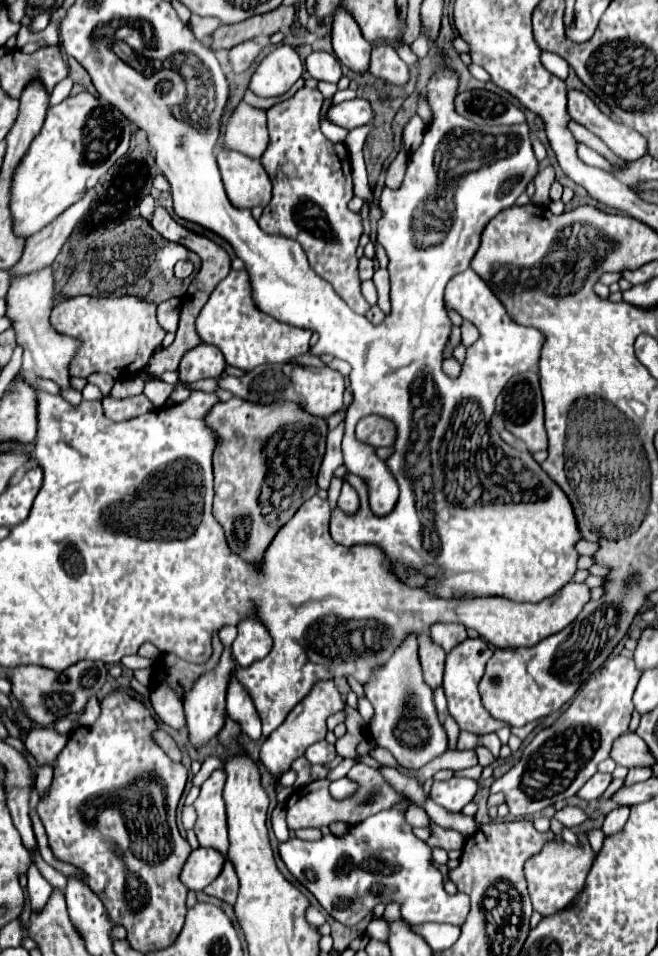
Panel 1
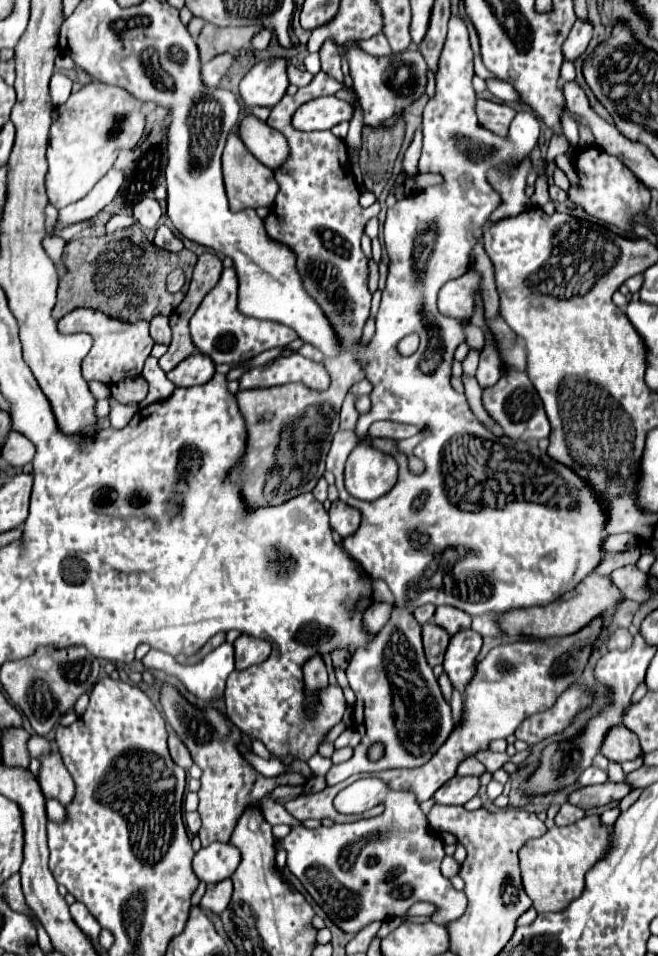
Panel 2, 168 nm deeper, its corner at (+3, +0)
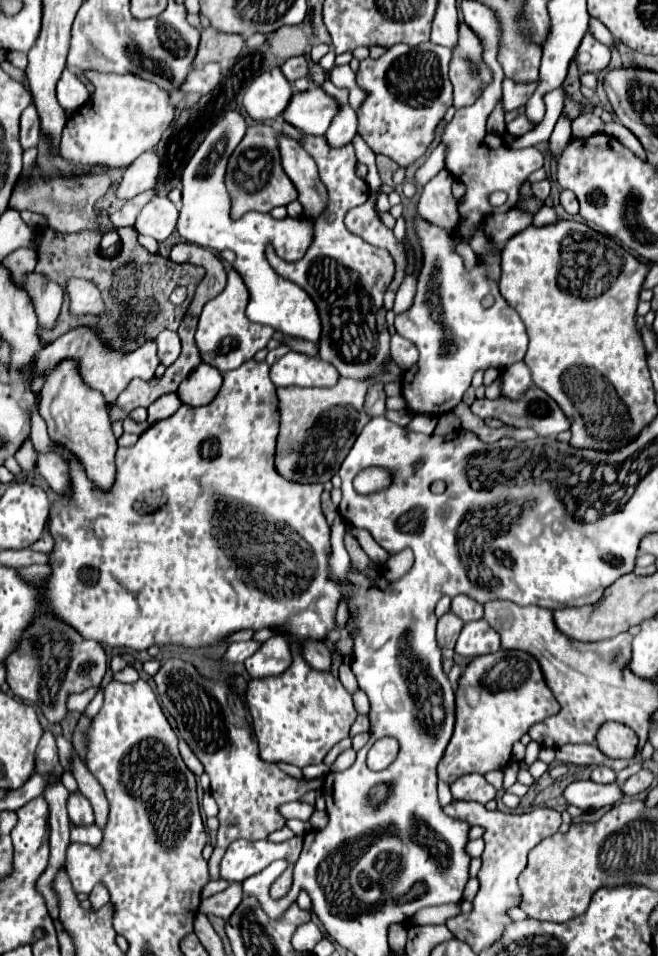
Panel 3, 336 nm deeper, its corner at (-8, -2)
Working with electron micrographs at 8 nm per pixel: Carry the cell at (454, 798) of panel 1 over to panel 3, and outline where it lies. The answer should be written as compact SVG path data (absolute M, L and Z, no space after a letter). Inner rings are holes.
M464 774L456 778L456 782L450 784L450 792L458 800L474 800L480 804L486 804L496 796L494 786L480 774Z

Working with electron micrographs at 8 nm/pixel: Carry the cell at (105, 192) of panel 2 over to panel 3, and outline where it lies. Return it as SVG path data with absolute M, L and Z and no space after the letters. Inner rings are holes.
M146 152L128 166L124 180L118 186L118 198L130 200L144 190L156 188L158 180L160 180L160 158L156 152Z

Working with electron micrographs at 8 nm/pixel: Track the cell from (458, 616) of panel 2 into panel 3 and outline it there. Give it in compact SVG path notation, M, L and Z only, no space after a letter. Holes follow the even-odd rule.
M458 594L452 600L452 612L462 618L462 622L472 622L472 620L480 620L484 606L480 602L476 602L474 598L468 598L466 594Z

